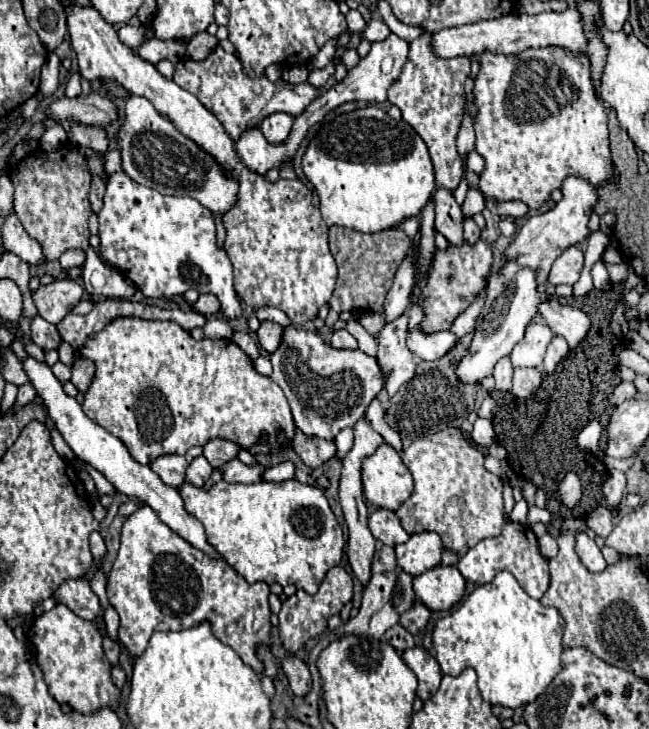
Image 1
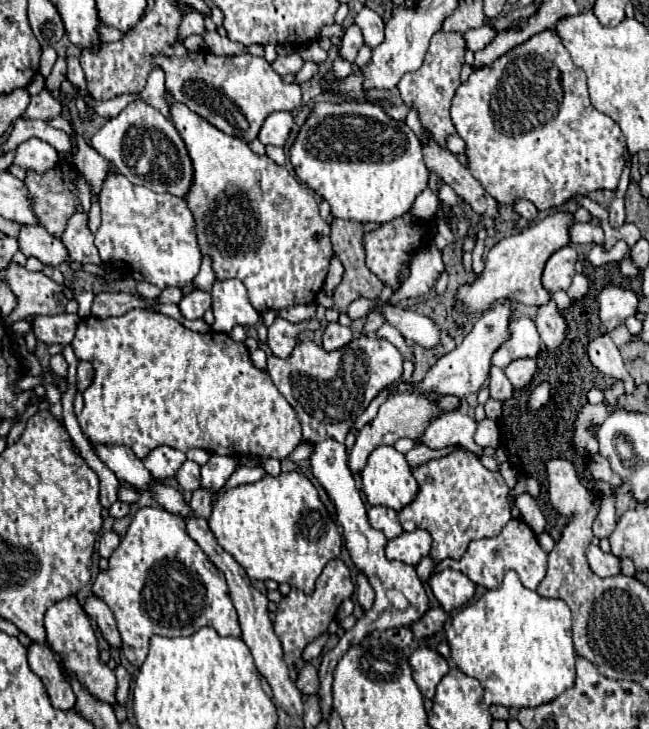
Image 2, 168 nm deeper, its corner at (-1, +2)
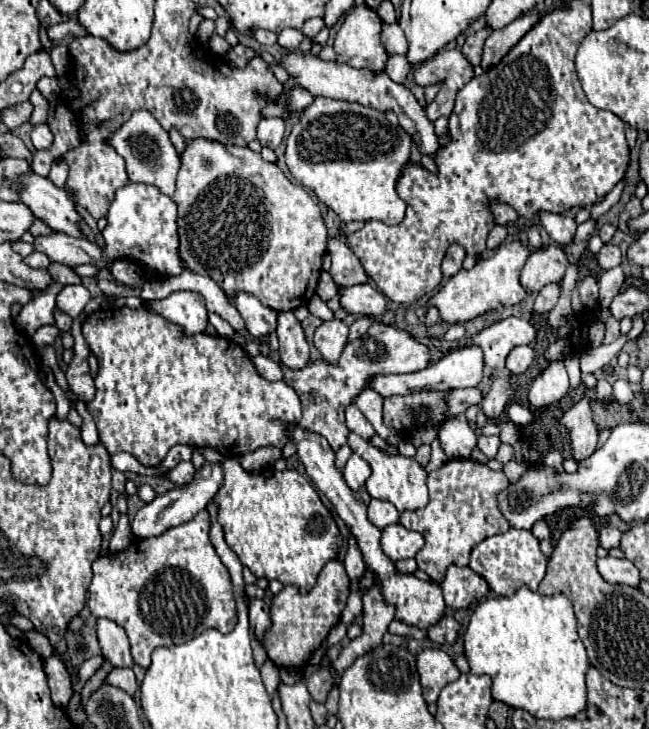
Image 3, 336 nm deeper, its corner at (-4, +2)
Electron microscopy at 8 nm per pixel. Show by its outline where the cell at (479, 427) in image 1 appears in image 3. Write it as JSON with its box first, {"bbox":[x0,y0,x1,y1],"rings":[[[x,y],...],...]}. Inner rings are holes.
{"bbox":[439,417,477,459],"rings":[[[455,417],[451,421],[445,421],[439,431],[441,447],[447,453],[449,459],[467,459],[477,445],[477,437],[471,431],[465,417]]]}

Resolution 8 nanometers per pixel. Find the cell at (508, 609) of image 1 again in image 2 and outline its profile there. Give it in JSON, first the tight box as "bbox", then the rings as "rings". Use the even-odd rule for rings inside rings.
{"bbox":[446,571,574,707],"rings":[[[508,571],[500,589],[486,591],[478,601],[466,605],[452,617],[452,625],[446,631],[452,659],[458,669],[466,675],[478,679],[484,685],[484,701],[488,705],[504,705],[504,707],[538,707],[550,703],[558,695],[562,695],[568,687],[572,687],[574,673],[574,645],[572,645],[572,617],[570,607],[562,599],[546,599],[536,591],[526,589],[516,571]]]}

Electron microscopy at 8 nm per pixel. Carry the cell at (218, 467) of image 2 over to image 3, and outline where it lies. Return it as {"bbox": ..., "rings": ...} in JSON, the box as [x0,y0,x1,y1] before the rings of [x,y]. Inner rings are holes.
{"bbox":[131,463,223,539],"rings":[[[205,463],[195,473],[195,479],[187,487],[177,487],[177,489],[171,489],[171,491],[167,491],[163,495],[157,495],[151,503],[147,503],[143,509],[139,509],[135,519],[131,521],[131,533],[135,537],[143,539],[143,537],[161,535],[169,527],[175,527],[175,525],[191,521],[217,495],[221,485],[223,485],[223,467],[221,467],[221,463]]]}

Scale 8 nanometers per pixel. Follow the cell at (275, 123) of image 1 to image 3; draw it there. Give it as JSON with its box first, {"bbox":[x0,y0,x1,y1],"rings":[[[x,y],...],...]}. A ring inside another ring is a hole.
{"bbox":[257,117,285,149],"rings":[[[279,117],[261,119],[261,123],[257,127],[257,139],[261,141],[263,147],[277,149],[281,145],[283,137],[285,137],[285,119],[279,119]]]}

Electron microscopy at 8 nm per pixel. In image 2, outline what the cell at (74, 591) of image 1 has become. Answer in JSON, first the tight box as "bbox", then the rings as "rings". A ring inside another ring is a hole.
{"bbox":[86,595,122,649],"rings":[[[90,595],[90,597],[86,599],[86,613],[88,613],[90,619],[96,621],[102,637],[110,643],[110,647],[112,647],[112,649],[120,649],[122,639],[120,639],[120,633],[118,633],[118,629],[116,629],[116,619],[114,619],[110,607],[108,607],[102,599]]]}

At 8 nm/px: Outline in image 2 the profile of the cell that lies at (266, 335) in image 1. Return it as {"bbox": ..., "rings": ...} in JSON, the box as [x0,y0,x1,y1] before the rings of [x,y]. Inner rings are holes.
{"bbox":[268,317,319,357],"rings":[[[278,317],[270,327],[268,327],[268,345],[272,349],[272,353],[276,357],[288,357],[296,343],[298,343],[298,335],[302,331],[315,331],[316,327],[319,329],[319,323],[316,321],[300,321],[300,323],[290,323],[282,317]]]}

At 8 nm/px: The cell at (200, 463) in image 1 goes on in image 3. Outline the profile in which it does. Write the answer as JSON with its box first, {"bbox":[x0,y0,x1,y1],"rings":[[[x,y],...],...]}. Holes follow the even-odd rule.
{"bbox":[167,461,195,485],"rings":[[[185,461],[185,463],[179,463],[175,469],[171,469],[167,473],[167,477],[177,483],[177,485],[189,485],[193,481],[193,475],[195,475],[195,467],[191,461]]]}

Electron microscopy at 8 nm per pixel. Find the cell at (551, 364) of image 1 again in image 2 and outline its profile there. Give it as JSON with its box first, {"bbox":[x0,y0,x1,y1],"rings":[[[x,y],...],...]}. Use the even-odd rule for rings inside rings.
{"bbox":[534,299,566,349],"rings":[[[550,299],[544,307],[538,307],[534,323],[536,323],[538,333],[540,333],[540,337],[548,349],[556,349],[564,341],[566,321],[558,313],[554,299]]]}

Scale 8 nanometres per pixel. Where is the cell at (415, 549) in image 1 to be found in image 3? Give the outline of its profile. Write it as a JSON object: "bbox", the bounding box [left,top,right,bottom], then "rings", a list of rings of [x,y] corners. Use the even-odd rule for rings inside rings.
{"bbox":[381,525,425,561],"rings":[[[391,525],[383,529],[381,549],[391,561],[411,559],[425,547],[425,539],[417,531],[409,531],[403,525]]]}

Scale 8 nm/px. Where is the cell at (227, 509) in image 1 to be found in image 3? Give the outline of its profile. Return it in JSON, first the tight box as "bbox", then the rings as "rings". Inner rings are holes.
{"bbox":[215,457,341,593],"rings":[[[227,457],[223,461],[223,471],[225,481],[215,495],[215,501],[219,505],[217,513],[219,523],[225,531],[227,545],[237,553],[239,561],[249,567],[251,573],[255,573],[257,577],[265,577],[269,581],[277,579],[283,585],[297,585],[301,593],[311,591],[319,571],[325,567],[327,561],[337,559],[337,553],[341,549],[341,533],[337,529],[337,523],[319,499],[315,487],[295,469],[267,469],[263,473],[247,473],[235,457]]]}

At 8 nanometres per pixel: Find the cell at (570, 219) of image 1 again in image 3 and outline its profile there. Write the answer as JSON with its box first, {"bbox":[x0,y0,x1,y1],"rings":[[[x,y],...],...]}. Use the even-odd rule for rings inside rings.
{"bbox":[429,241,533,323],"rings":[[[521,241],[501,243],[491,257],[477,261],[477,265],[469,271],[461,269],[457,275],[453,275],[445,283],[445,287],[429,299],[429,305],[439,307],[443,321],[465,323],[465,321],[471,321],[471,319],[487,313],[487,311],[521,303],[523,299],[529,297],[527,289],[521,283],[521,271],[531,253],[533,253],[533,249]]]}

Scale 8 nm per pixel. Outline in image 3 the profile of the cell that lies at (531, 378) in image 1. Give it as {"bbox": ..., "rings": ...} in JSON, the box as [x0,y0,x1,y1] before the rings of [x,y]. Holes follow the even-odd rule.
{"bbox":[507,347,535,375],"rings":[[[515,347],[515,351],[511,351],[511,355],[507,357],[507,369],[513,375],[523,375],[533,363],[533,355],[535,353],[531,347]]]}

